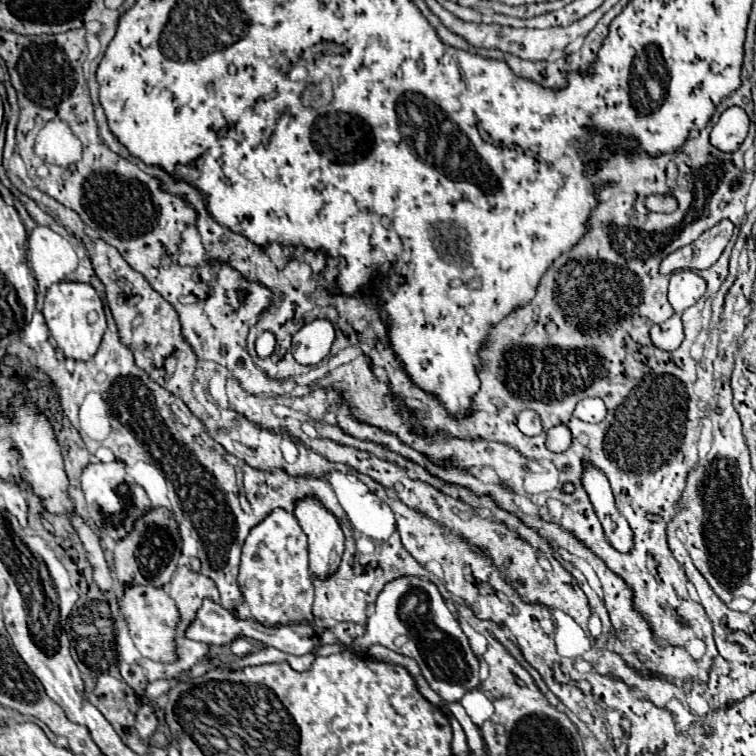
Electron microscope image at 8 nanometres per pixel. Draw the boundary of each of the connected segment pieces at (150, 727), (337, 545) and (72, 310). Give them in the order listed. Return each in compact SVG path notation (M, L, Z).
M140 704L138 714L136 714L136 732L138 732L138 736L144 742L148 742L150 736L154 734L154 730L156 730L156 726L158 726L158 718L156 718L154 710L146 704Z
M314 498L296 502L294 516L308 536L312 576L318 580L332 576L344 554L344 532L338 520Z
M80 282L54 284L46 294L42 314L50 330L50 336L56 340L58 348L64 352L66 358L90 360L96 354L102 342L102 334L106 330L106 316L102 310L102 300L90 284L80 284Z

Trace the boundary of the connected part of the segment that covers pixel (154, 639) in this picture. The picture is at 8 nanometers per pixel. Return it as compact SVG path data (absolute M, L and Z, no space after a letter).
M134 584L126 590L126 594L118 594L118 606L130 630L130 636L144 658L150 658L154 662L164 662L164 664L178 660L176 628L180 624L180 612L176 608L176 602L164 590Z

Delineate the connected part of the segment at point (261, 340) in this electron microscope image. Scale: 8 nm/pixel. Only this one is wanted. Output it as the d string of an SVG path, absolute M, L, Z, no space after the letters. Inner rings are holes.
M265 331L264 334L258 336L256 340L256 352L260 358L268 358L275 348L276 339L270 331Z

